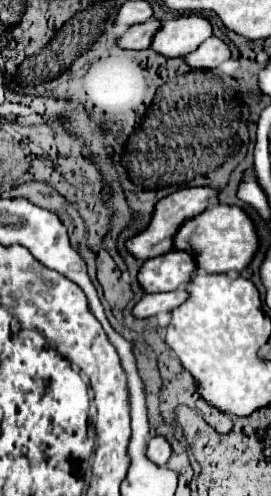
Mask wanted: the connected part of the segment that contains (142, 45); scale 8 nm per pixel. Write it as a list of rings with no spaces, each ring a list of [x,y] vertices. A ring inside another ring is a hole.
[[[157,19],[137,23],[137,25],[129,27],[129,31],[119,39],[119,45],[123,49],[147,49],[159,29],[161,29],[161,21],[157,21]]]

